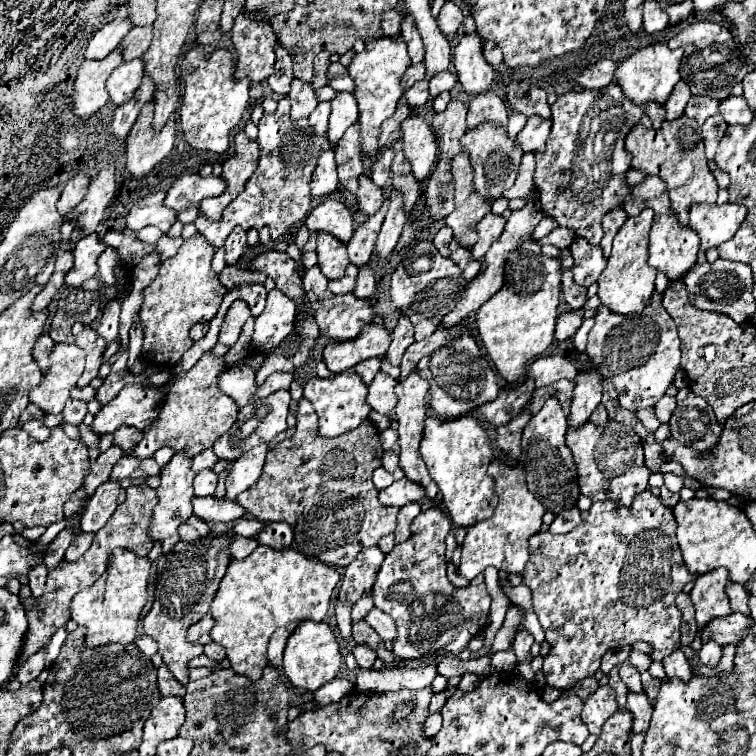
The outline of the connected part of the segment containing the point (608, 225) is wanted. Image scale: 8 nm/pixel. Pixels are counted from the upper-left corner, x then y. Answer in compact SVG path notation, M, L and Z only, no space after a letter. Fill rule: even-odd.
M612 208L612 212L608 212L602 220L602 228L604 228L604 236L602 236L602 242L600 242L600 248L604 250L604 256L610 256L610 248L612 248L612 238L616 236L616 232L620 230L620 226L624 224L626 220L626 212L624 208Z

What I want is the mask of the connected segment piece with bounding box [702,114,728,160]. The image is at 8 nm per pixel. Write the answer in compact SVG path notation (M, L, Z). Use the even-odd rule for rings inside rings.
M720 114L708 118L704 124L702 124L702 136L704 136L704 144L706 144L706 158L708 160L714 160L714 154L716 154L716 148L726 132L728 124L724 124L724 118Z

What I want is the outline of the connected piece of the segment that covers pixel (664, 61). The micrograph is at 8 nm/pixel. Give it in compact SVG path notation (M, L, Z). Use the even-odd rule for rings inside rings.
M650 44L646 48L640 48L634 52L628 60L618 64L616 68L616 82L622 88L624 96L630 98L634 104L642 106L646 102L656 102L664 104L666 98L670 96L672 88L680 80L680 60L682 60L682 50L670 50L666 44Z

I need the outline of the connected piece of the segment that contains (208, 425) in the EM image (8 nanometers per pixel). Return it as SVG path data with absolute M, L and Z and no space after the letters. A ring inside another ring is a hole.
M206 352L192 370L178 374L174 388L170 388L166 396L158 422L144 430L144 438L134 448L134 456L150 458L158 448L168 446L174 448L176 452L188 448L188 456L192 458L204 452L206 448L212 448L212 444L220 438L220 434L228 432L232 424L238 420L236 402L218 388L220 372L226 372L224 358Z

